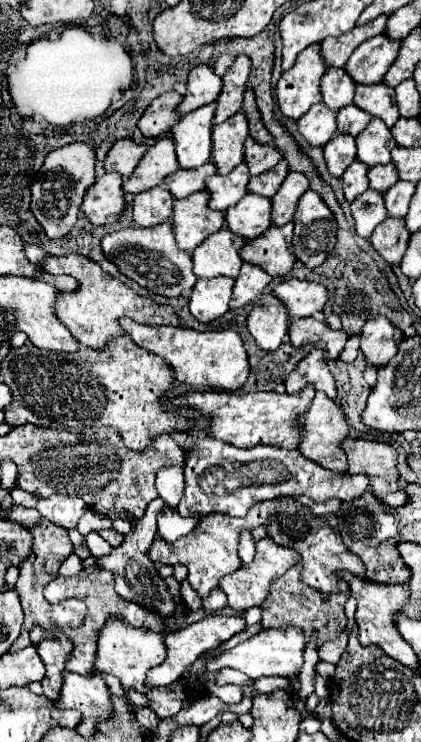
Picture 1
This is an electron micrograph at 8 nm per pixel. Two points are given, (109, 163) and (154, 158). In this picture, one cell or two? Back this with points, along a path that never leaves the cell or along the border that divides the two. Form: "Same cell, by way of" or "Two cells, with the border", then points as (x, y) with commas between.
Two cells, with the border (123, 177), (130, 177), (134, 173), (136, 166), (138, 166), (138, 162), (140, 162), (142, 156), (144, 156), (146, 150), (149, 148)

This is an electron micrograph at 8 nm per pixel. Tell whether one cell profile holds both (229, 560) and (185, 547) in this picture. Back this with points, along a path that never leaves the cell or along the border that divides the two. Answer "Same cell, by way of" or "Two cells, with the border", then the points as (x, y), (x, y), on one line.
Same cell, by way of (207, 557)

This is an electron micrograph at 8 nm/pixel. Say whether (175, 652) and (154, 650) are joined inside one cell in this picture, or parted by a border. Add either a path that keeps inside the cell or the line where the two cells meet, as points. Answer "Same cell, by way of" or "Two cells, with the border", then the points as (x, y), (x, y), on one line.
Two cells, with the border (163, 634), (164, 644), (166, 645), (166, 659), (162, 664), (152, 668), (146, 674), (145, 685), (146, 688), (154, 689), (173, 684)

